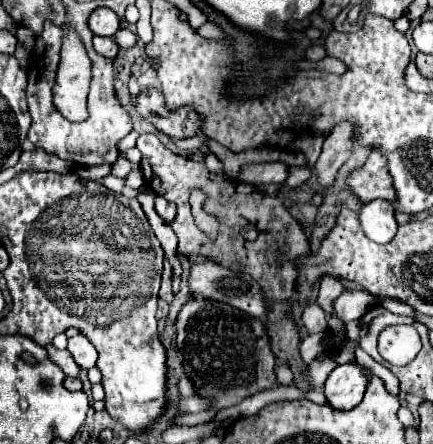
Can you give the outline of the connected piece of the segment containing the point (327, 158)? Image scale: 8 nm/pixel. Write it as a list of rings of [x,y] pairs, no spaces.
[[[341,122],[337,124],[331,134],[325,138],[323,142],[323,150],[321,156],[315,164],[315,174],[317,174],[317,182],[323,188],[329,188],[335,182],[335,174],[341,168],[341,164],[349,158],[351,150],[353,150],[353,142],[351,142],[351,134],[353,128],[349,126],[349,122]]]

